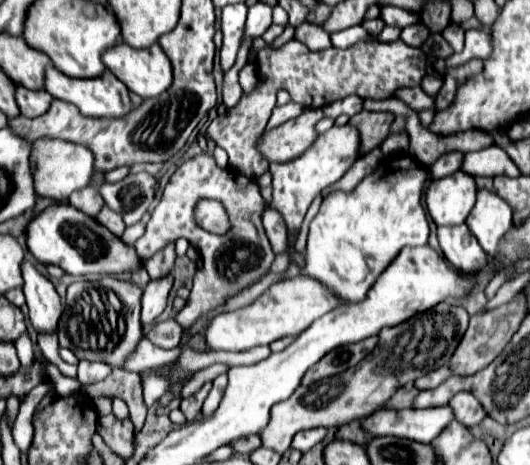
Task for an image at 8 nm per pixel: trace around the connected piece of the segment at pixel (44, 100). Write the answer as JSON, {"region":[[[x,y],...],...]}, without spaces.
{"region":[[[24,86],[16,88],[16,102],[20,106],[22,116],[26,116],[26,118],[42,116],[50,108],[52,100],[54,98],[46,90],[28,90]]]}

